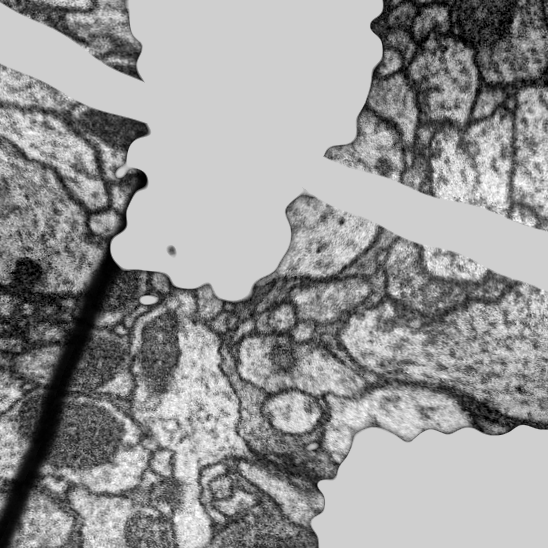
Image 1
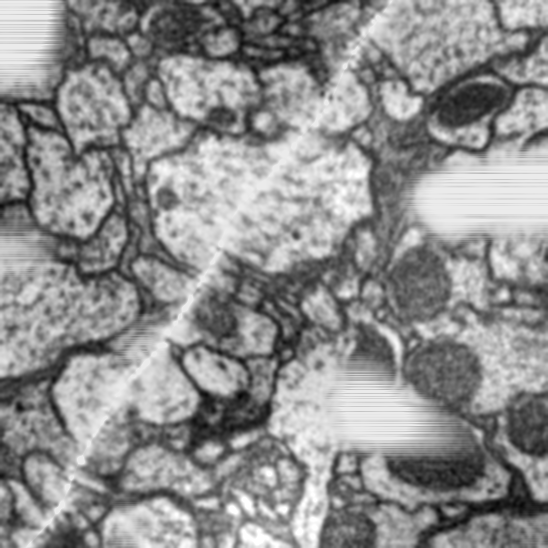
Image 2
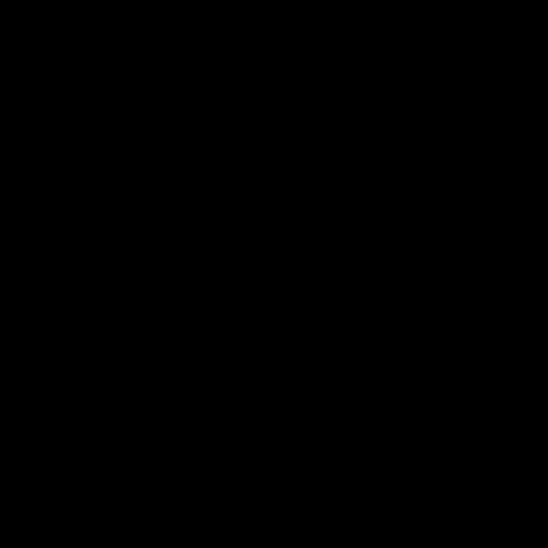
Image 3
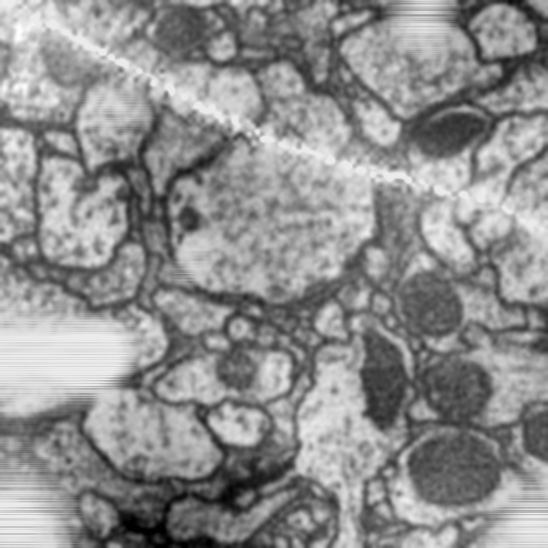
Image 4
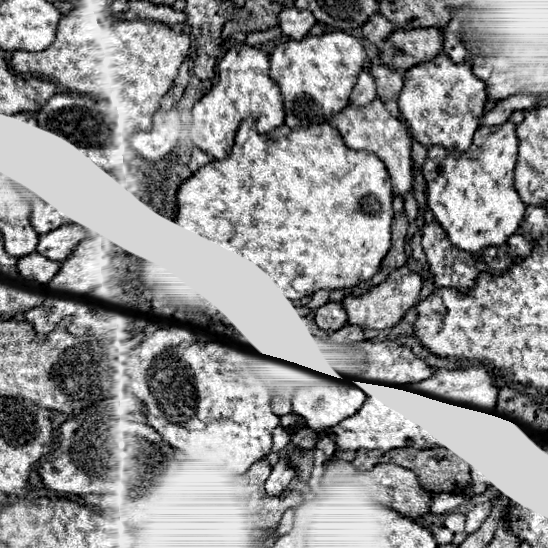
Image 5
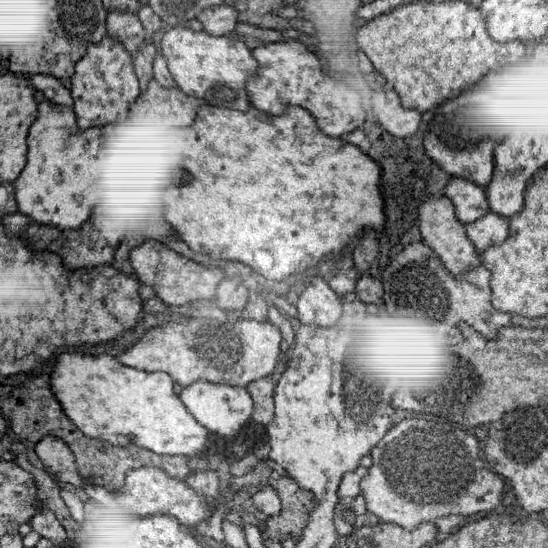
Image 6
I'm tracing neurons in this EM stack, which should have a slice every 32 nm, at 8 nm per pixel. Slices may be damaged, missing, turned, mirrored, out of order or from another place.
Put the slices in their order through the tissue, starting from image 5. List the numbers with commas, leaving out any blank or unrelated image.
5, 6, 2, 4, 1

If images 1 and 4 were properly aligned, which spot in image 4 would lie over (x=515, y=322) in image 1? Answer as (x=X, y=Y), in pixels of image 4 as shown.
(x=22, y=299)

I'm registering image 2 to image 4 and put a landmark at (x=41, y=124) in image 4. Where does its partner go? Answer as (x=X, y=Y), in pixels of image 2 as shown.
(x=22, y=99)

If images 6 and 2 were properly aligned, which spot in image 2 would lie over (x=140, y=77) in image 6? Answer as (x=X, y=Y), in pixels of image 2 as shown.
(x=132, y=102)

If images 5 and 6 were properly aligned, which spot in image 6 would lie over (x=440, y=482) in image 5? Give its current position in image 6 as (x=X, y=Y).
(x=104, y=476)

